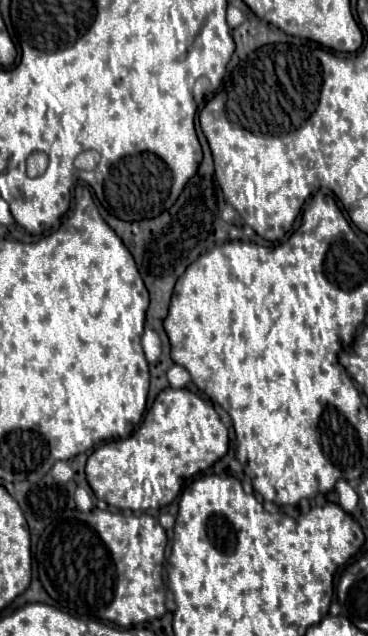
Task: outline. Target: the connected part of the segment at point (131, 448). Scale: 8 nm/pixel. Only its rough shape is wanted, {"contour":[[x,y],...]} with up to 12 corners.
{"contour":[[189,389],[85,465],[120,510],[169,505],[227,453],[227,427]]}

